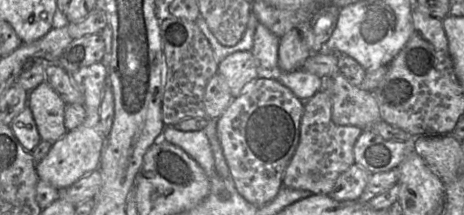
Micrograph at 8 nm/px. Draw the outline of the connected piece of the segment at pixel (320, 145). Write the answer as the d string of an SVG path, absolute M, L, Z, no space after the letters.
M324 88L305 101L299 143L284 172L283 186L329 195L338 177L355 164L354 146L363 130L335 124L332 110L330 95Z

